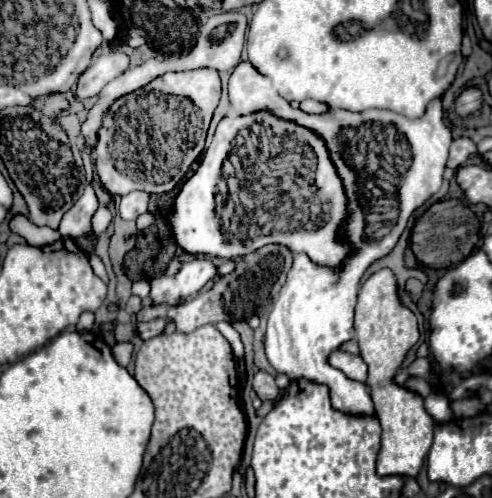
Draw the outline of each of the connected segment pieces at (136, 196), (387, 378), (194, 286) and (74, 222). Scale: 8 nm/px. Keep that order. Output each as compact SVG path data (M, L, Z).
M131 191L125 197L121 197L119 215L127 221L133 221L133 219L137 219L139 215L143 215L147 211L147 203L149 203L149 193Z
M389 269L377 271L365 281L365 287L361 287L359 305L355 313L355 335L361 357L369 365L367 385L371 389L371 399L375 405L379 425L383 429L381 451L377 455L377 475L417 477L417 473L423 467L423 459L433 443L435 423L425 411L423 399L419 395L393 383L393 377L397 375L405 353L417 343L419 331L417 317L409 309L405 309L397 297L397 281Z
M197 255L181 267L175 277L155 277L151 279L151 299L155 305L177 305L189 295L201 291L201 287L217 275L213 259Z
M87 183L81 199L63 215L61 225L59 225L59 233L63 237L87 237L87 239L99 239L91 227L91 217L95 215L95 211L99 209L99 199L95 195L95 189L91 183Z

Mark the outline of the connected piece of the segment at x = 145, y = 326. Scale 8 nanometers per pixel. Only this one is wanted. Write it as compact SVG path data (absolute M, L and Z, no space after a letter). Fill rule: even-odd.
M157 317L153 321L137 321L135 323L135 333L137 333L139 339L147 341L147 339L153 339L153 337L161 335L165 331L167 323L169 323L167 317Z

